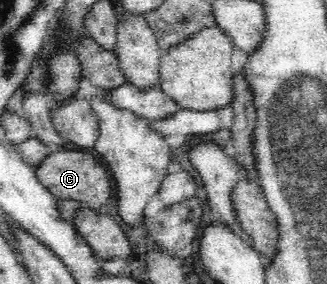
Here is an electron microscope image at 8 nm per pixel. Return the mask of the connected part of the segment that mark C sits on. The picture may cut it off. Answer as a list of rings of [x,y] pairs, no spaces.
[[[72,148],[70,151],[60,149],[48,154],[42,162],[36,168],[38,181],[44,184],[52,192],[52,195],[58,199],[60,216],[64,219],[72,220],[78,209],[84,207],[84,205],[95,210],[100,209],[116,193],[116,187],[114,187],[114,181],[112,181],[113,173],[111,173],[109,165],[94,151],[77,148]]]

